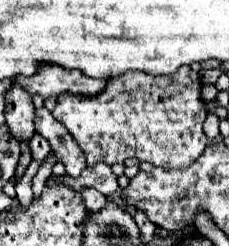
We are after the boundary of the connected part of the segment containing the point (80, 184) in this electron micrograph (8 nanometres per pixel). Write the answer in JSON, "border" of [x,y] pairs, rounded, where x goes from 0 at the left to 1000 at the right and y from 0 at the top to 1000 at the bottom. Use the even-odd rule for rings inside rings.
{"border":[[[419,663],[410,679],[376,679],[332,728],[306,711],[279,711],[262,728],[245,728],[262,752],[314,760],[323,776],[358,776],[376,760],[410,760],[419,776],[437,776],[445,793],[498,793],[515,776],[515,744],[507,744],[507,711],[489,703],[489,687],[454,663]]]}

